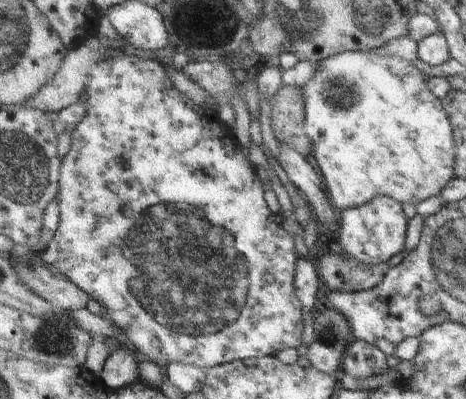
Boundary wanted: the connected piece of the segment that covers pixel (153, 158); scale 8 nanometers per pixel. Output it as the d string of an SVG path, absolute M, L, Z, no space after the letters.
M135 55L106 58L89 70L83 103L86 117L72 131L72 149L62 159L61 182L56 196L60 209L58 229L42 251L42 260L106 308L107 317L119 327L125 343L135 350L141 361L154 362L159 367L180 362L207 371L209 367L236 360L276 356L285 349L301 347L302 341L309 336L311 321L295 286L298 262L301 261L297 257L297 245L293 235L282 227L278 215L273 215L269 209L264 183L256 173L256 163L243 155L234 129L217 118L200 114L195 103L175 87L160 61Z

